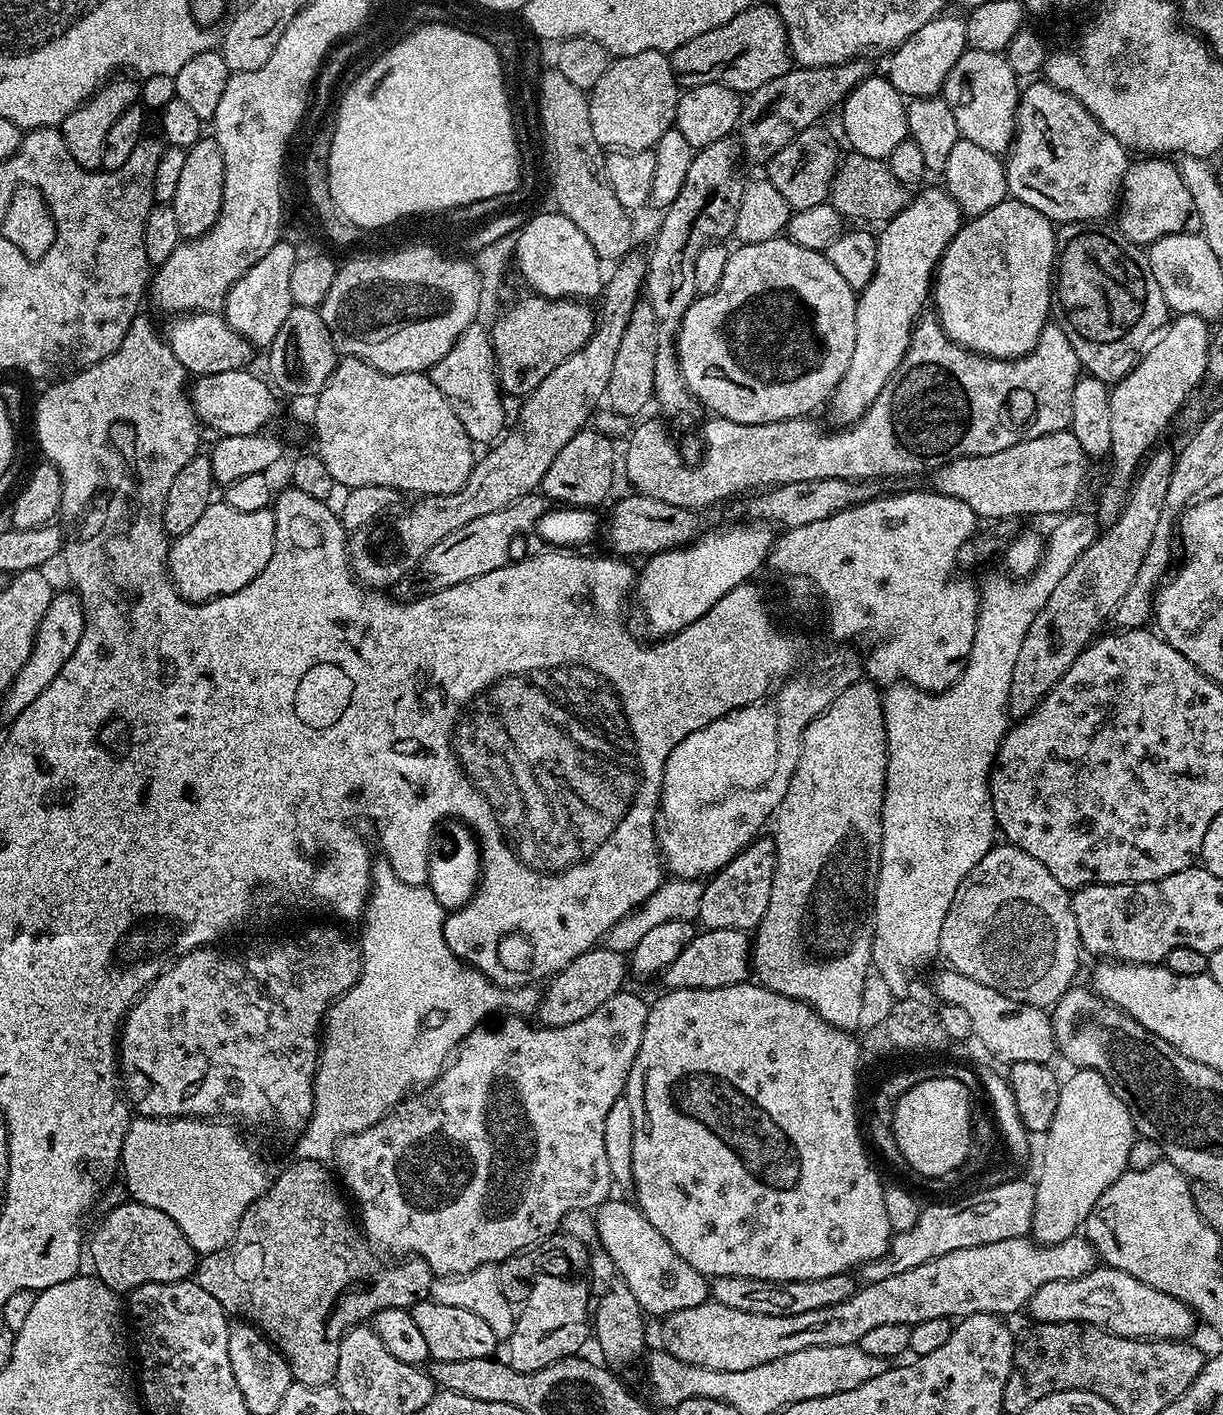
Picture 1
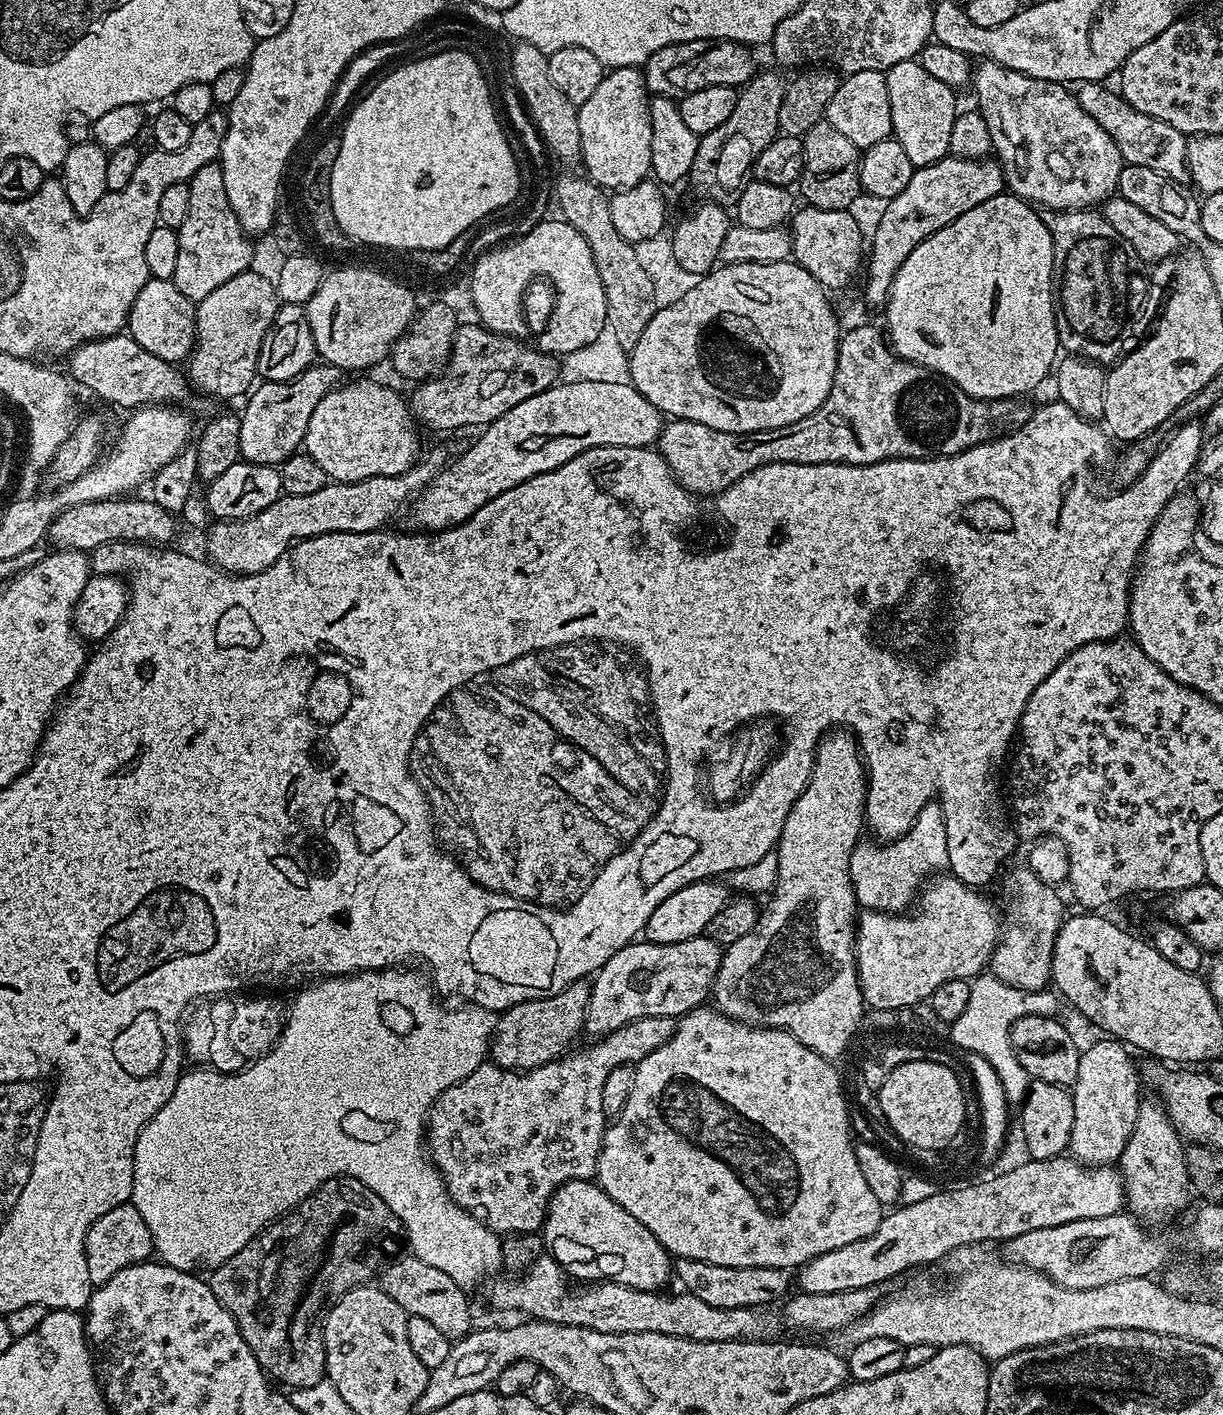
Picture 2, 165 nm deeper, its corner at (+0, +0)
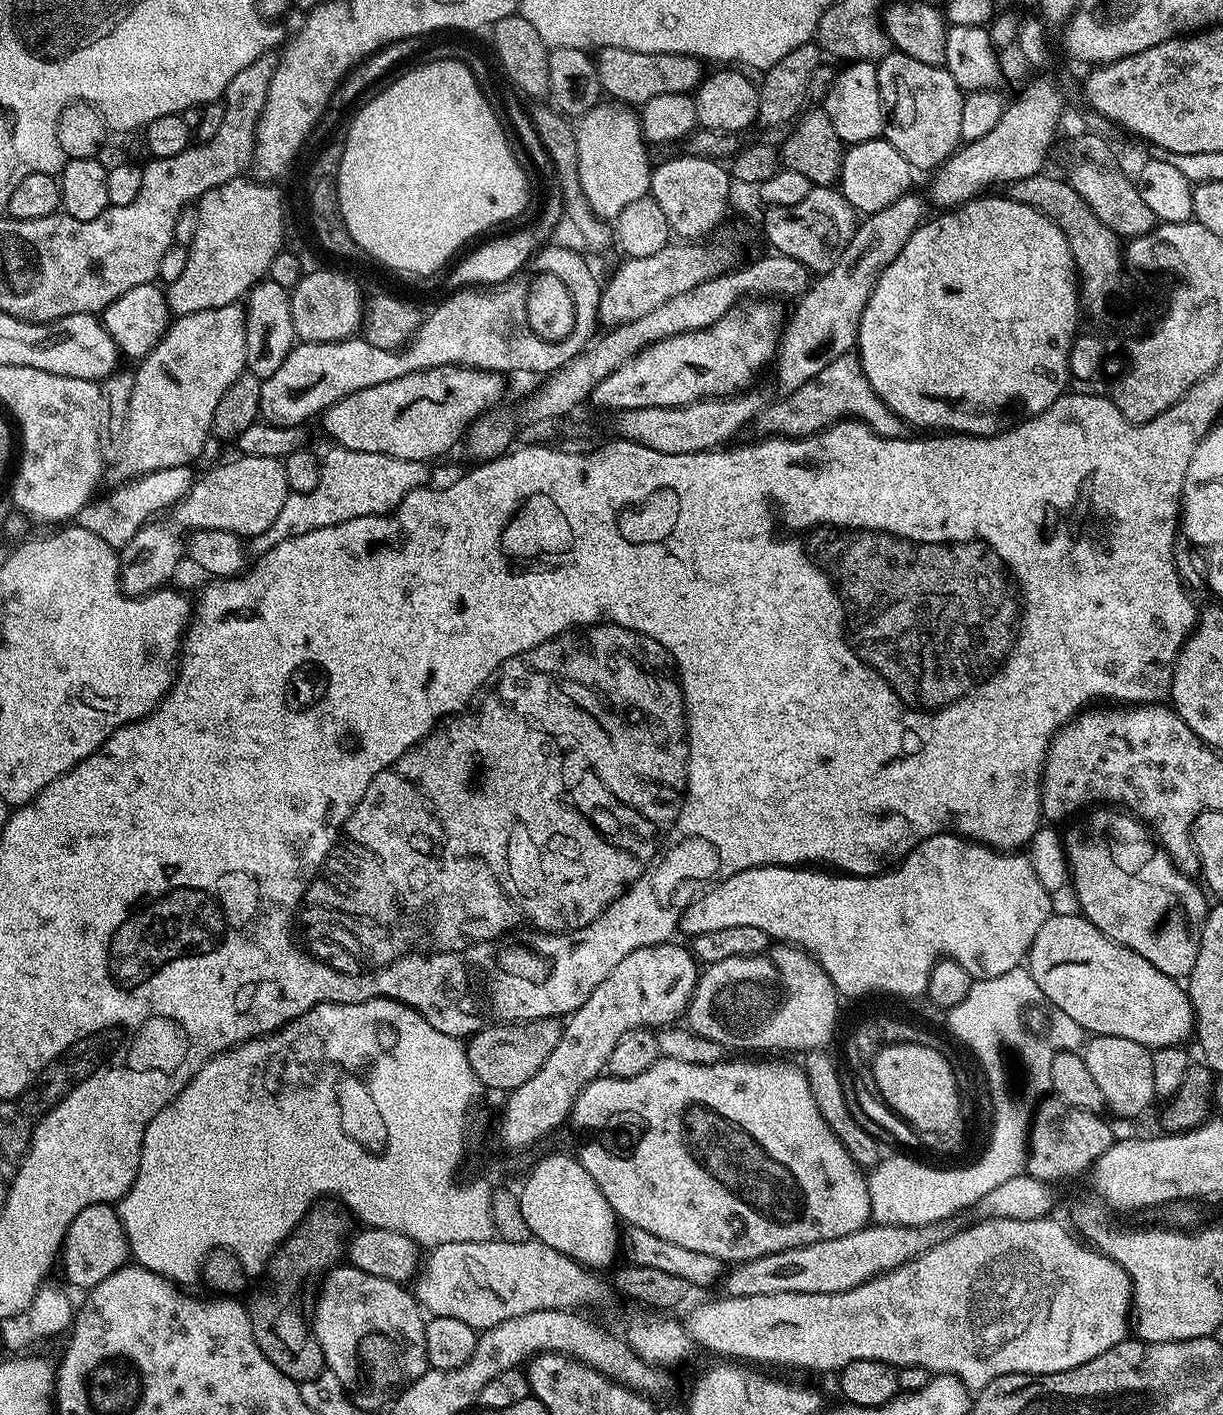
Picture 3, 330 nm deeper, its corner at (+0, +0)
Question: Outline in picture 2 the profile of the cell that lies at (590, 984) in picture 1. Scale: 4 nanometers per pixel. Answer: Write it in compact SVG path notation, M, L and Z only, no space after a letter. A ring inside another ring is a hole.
M582 979L544 1000L527 1000L499 1013L490 1037L491 1063L497 1064L499 1068L527 1070L551 1060L559 1060L565 1055L569 1047L567 1044L584 1032L591 993L591 983Z

